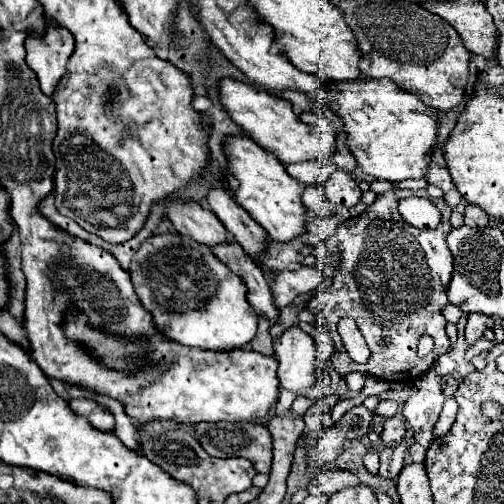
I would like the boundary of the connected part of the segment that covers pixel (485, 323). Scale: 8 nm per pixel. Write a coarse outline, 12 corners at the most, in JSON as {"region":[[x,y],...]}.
{"region":[[469,314],[465,326],[467,344],[473,344],[493,326],[485,314]]}

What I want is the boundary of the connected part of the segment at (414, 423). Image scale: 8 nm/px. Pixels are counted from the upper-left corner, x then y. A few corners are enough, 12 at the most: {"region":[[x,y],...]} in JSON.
{"region":[[429,370],[403,404],[421,446],[433,440],[445,394]]}

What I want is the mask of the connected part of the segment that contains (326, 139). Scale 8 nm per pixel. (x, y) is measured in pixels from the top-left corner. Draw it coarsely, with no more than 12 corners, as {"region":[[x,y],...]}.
{"region":[[219,80],[219,100],[281,164],[329,158],[335,132],[315,134],[291,102]]}

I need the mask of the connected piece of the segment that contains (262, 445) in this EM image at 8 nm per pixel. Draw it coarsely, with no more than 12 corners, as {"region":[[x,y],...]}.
{"region":[[199,422],[209,456],[243,456],[269,474],[271,434],[257,422]]}

